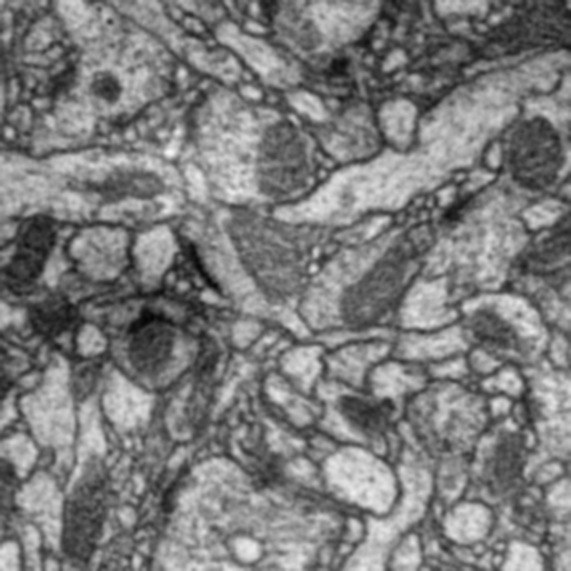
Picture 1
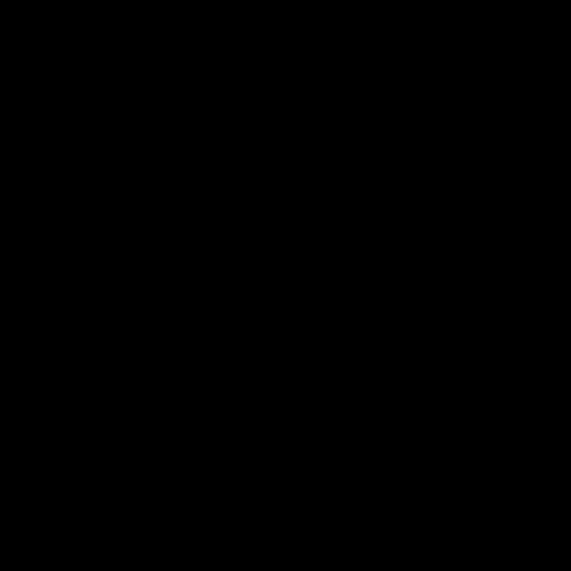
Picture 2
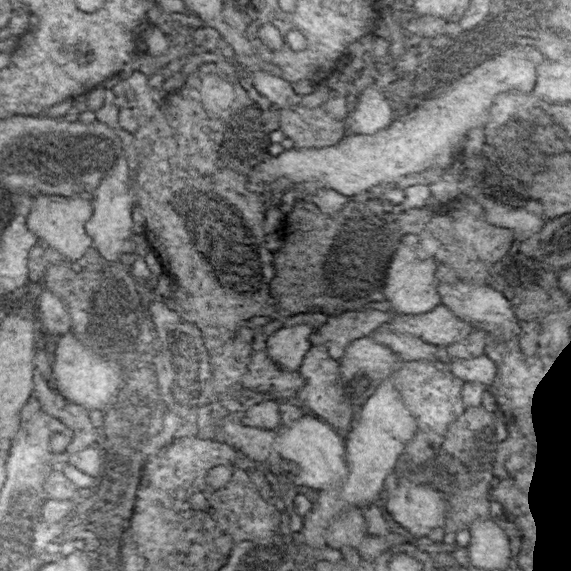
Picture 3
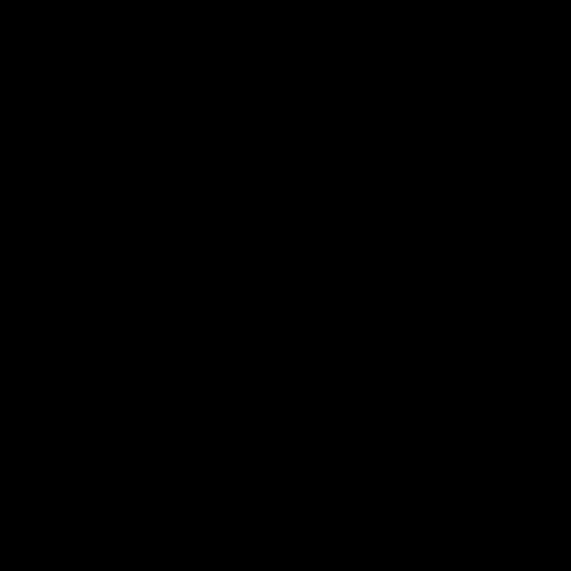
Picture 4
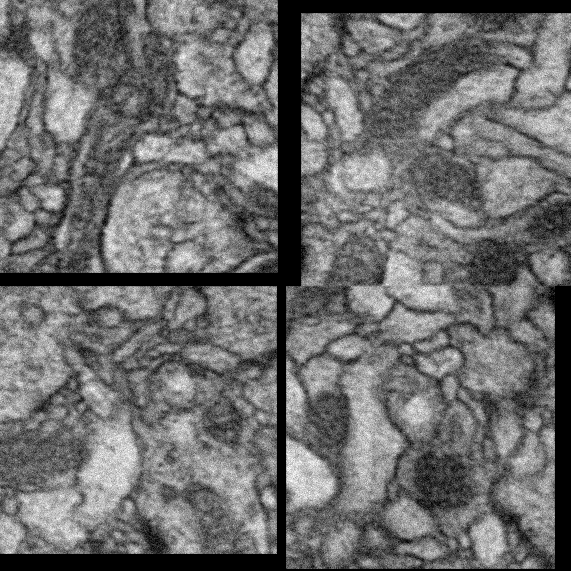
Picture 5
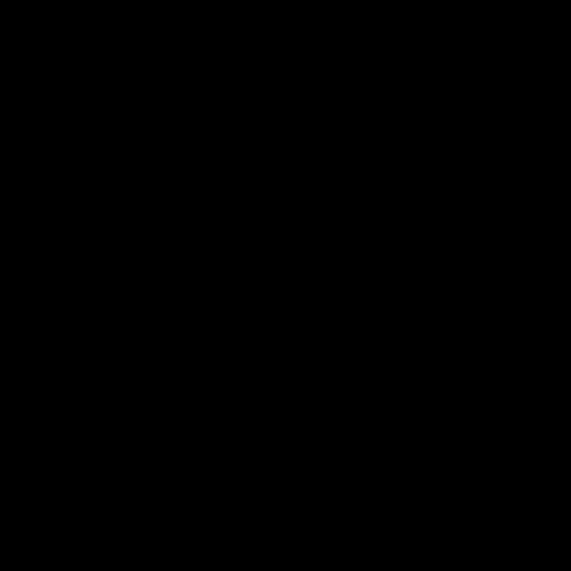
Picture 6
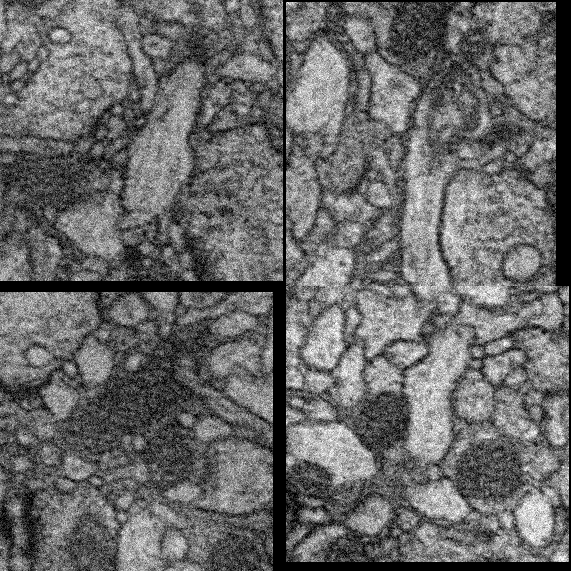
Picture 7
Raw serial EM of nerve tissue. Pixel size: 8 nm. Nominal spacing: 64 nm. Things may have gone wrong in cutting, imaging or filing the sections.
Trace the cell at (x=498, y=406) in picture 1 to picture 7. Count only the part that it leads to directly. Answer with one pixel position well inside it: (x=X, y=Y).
(x=515, y=380)

